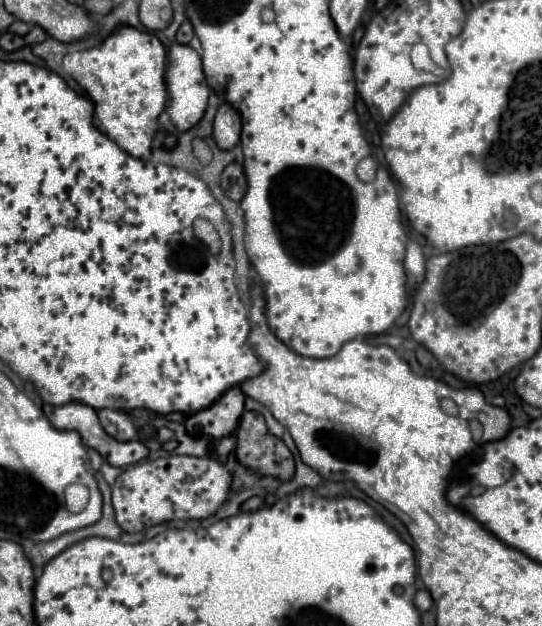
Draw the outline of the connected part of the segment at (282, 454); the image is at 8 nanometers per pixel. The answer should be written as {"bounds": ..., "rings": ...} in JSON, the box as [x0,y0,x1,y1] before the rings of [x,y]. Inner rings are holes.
{"bounds":[236,412,294,480],"rings":[[[244,412],[236,432],[236,454],[244,466],[258,470],[264,476],[290,480],[294,474],[294,458],[282,440],[268,434],[260,412]]]}

